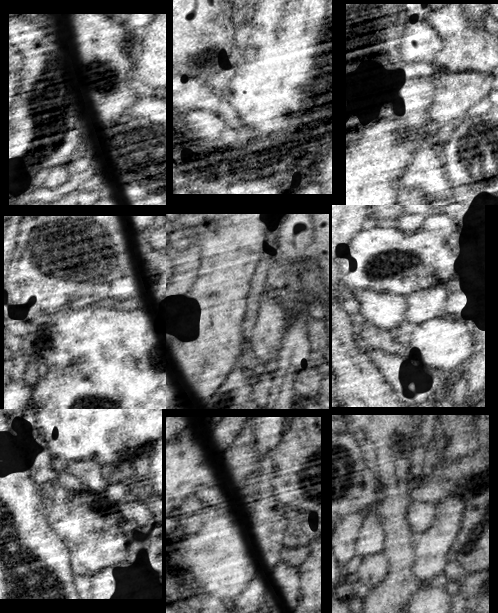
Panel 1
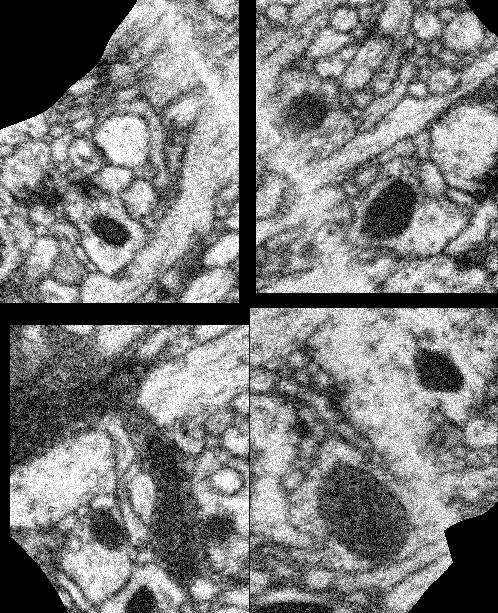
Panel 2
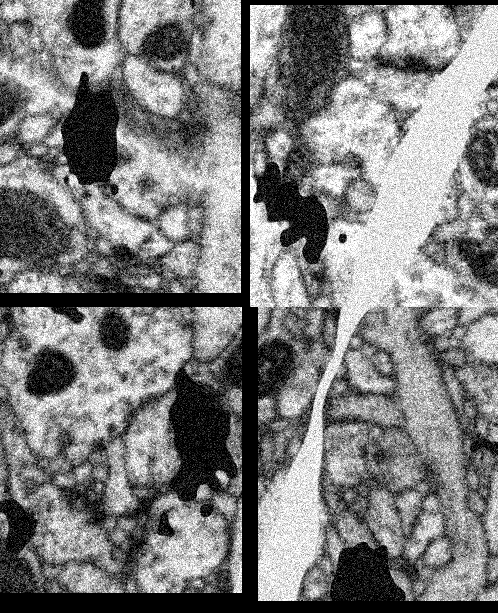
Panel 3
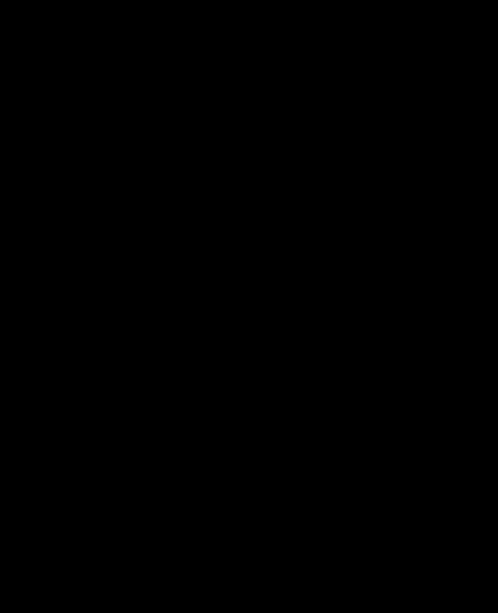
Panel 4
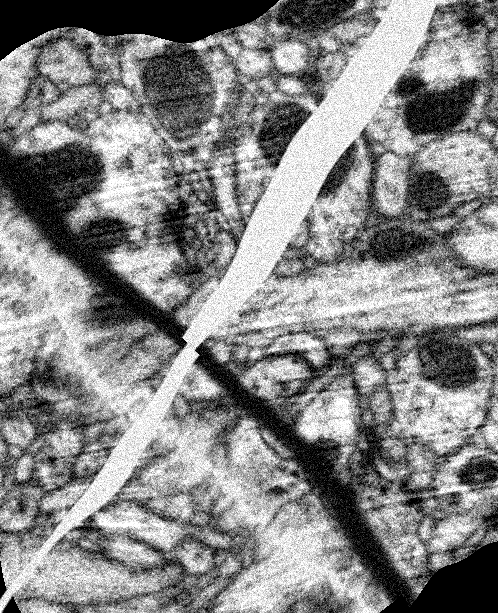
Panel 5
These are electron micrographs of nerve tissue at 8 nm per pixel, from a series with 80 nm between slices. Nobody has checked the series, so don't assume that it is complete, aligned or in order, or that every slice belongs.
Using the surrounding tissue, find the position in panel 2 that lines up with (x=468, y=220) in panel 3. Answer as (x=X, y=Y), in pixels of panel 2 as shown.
(x=37, y=232)

